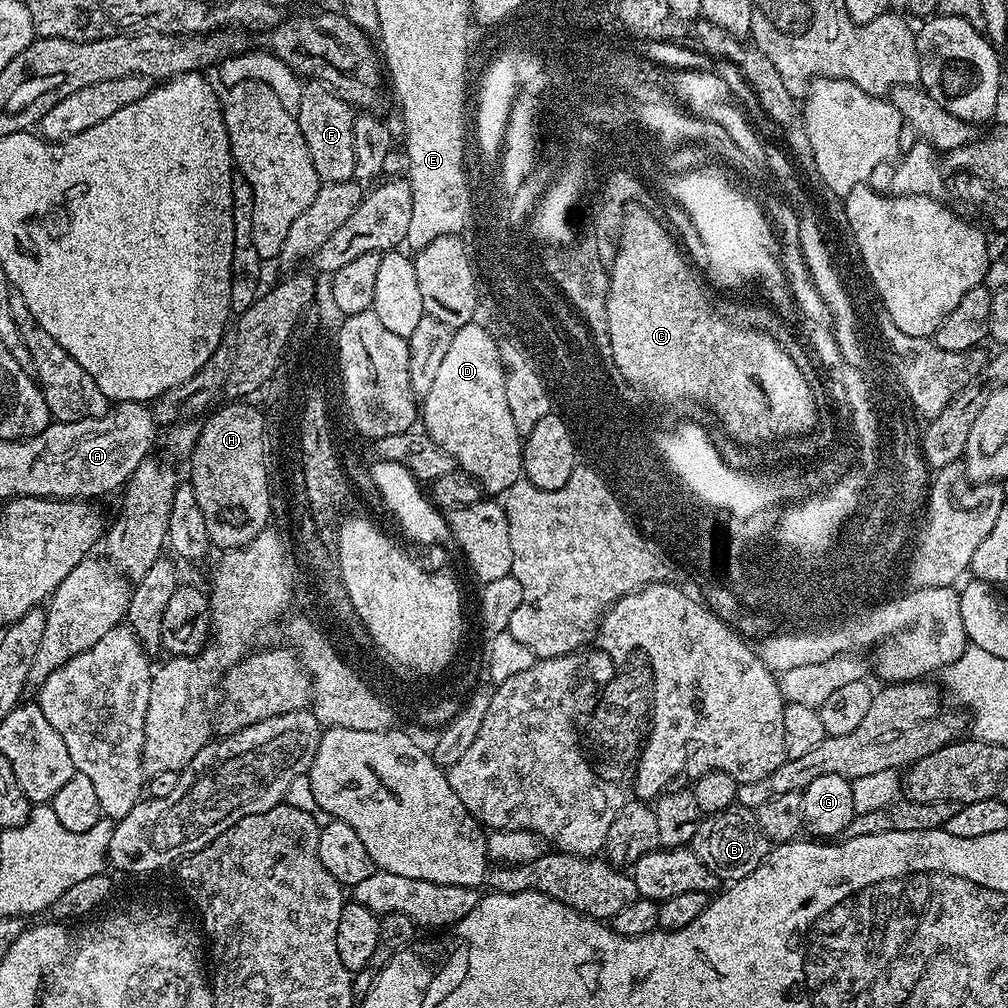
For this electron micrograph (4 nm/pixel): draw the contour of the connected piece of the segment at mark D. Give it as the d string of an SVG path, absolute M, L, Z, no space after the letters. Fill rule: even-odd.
M463 324L461 328L453 331L450 349L446 350L445 360L437 371L434 383L430 385L430 394L422 398L422 428L433 442L453 457L463 471L470 473L477 480L485 493L502 494L507 488L514 486L514 482L522 479L524 453L522 437L514 426L514 418L505 399L499 361L496 360L493 343L494 337L485 325Z

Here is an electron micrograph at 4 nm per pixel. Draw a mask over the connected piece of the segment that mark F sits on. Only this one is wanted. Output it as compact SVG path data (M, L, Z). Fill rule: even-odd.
M308 82L300 92L300 105L294 108L294 115L298 126L302 130L302 138L306 138L306 150L310 150L310 162L314 162L314 170L320 175L321 181L338 183L351 180L355 174L354 148L354 108L347 100L340 97L340 93L323 82Z

